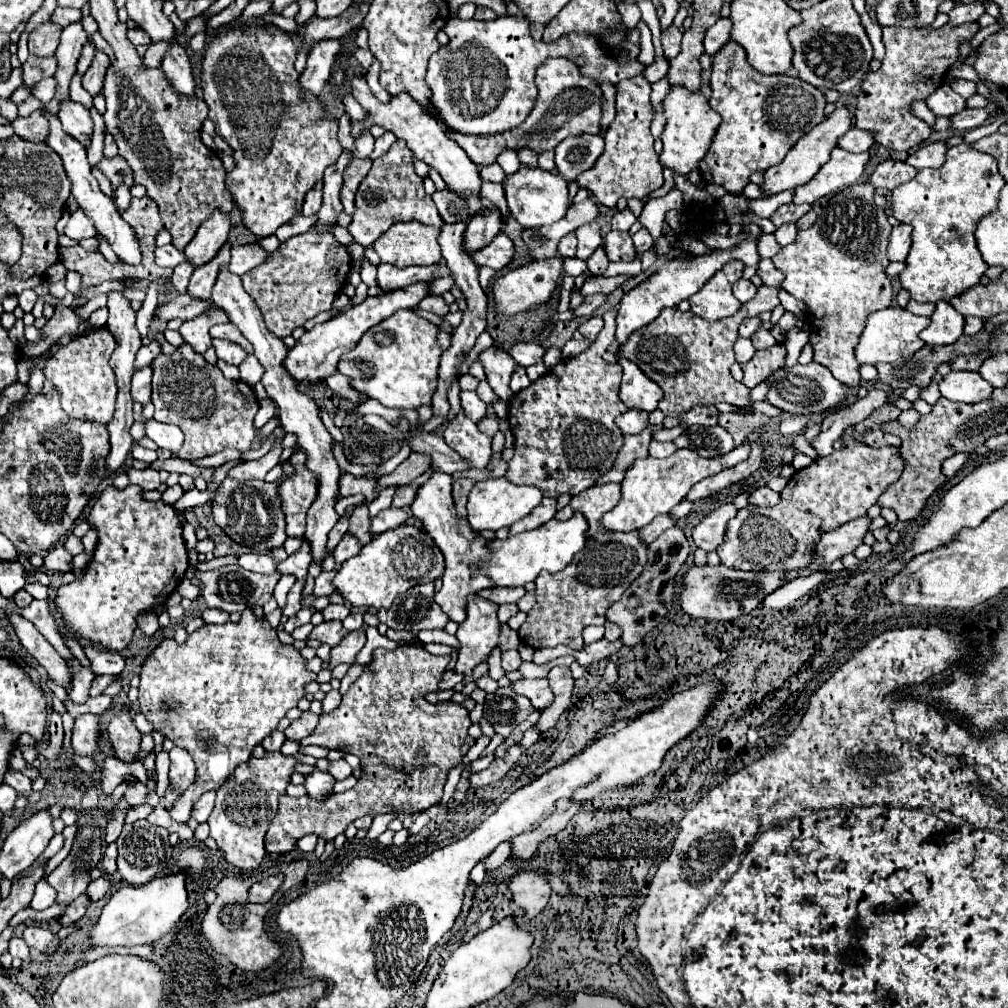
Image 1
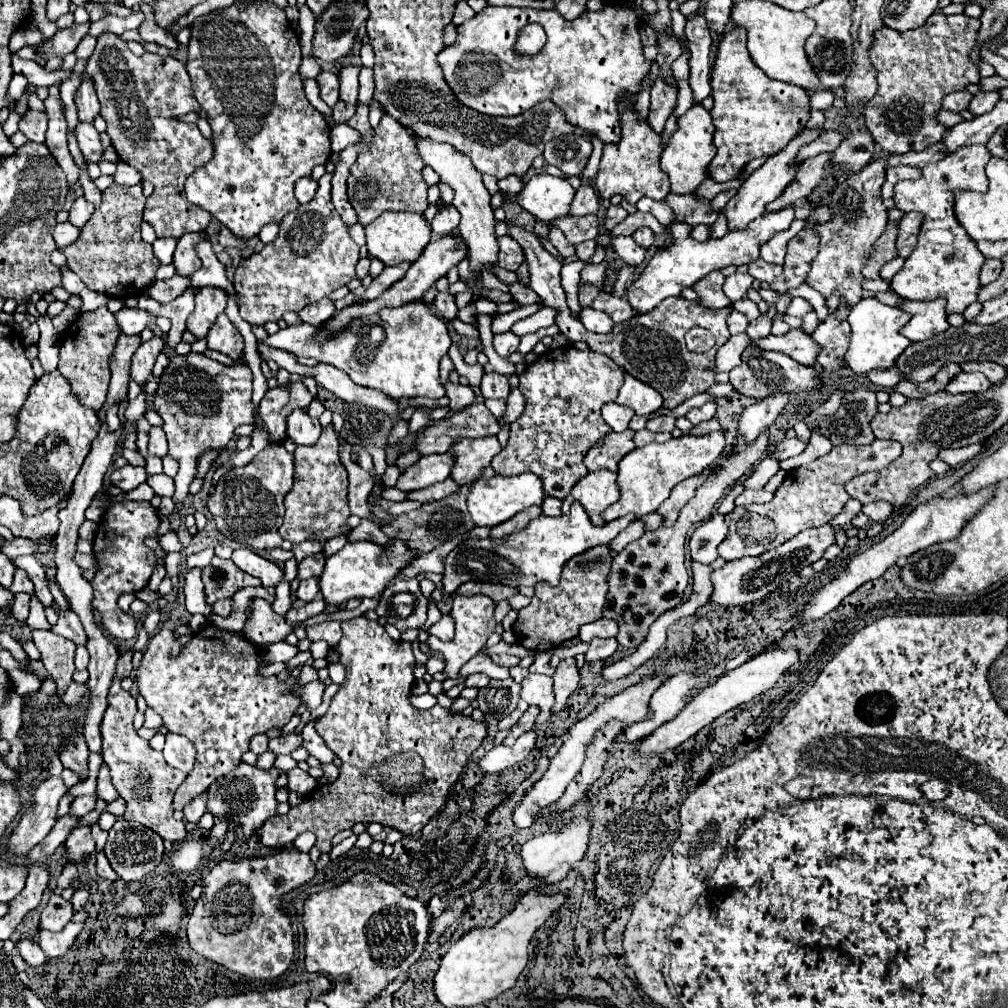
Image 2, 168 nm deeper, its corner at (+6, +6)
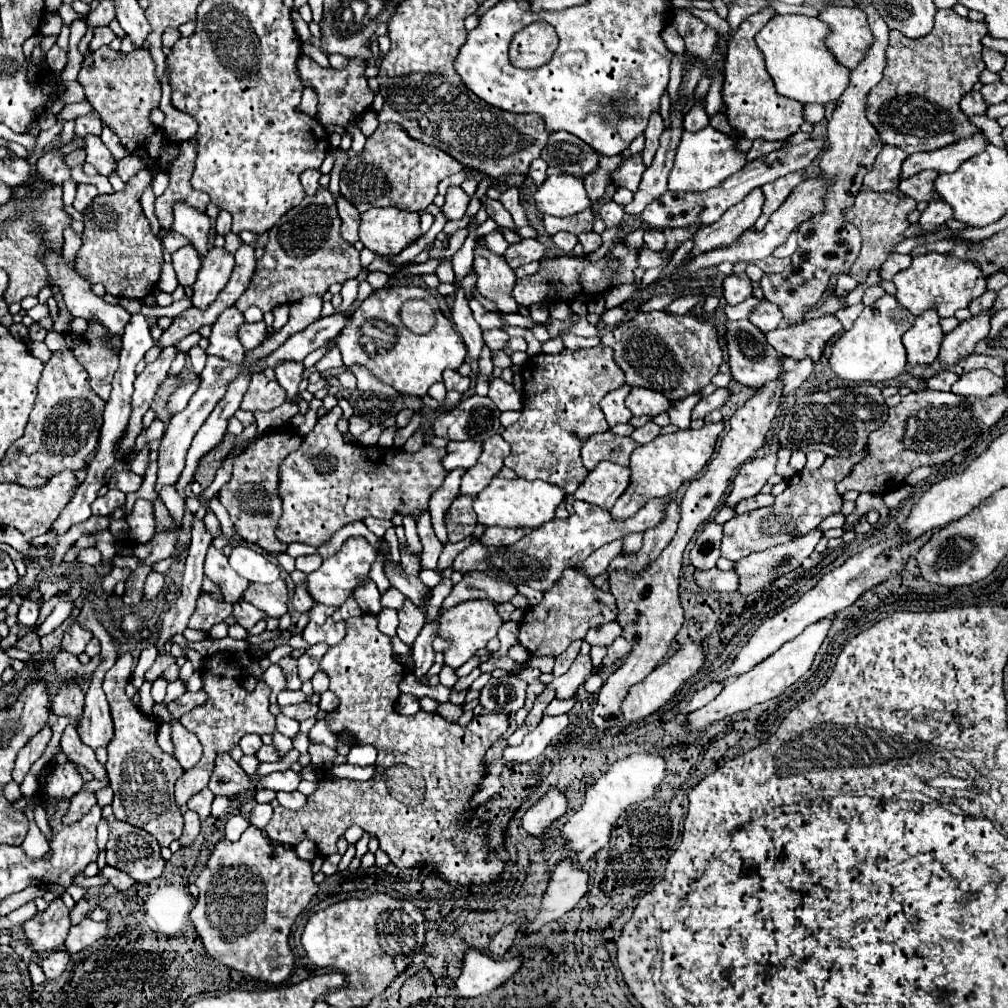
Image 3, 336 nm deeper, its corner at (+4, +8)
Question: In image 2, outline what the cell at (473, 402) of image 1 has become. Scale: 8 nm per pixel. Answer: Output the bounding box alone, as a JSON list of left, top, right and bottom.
[446,382,474,412]

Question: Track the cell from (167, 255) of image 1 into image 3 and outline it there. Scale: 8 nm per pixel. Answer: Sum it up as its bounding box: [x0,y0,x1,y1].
[160,232,190,254]

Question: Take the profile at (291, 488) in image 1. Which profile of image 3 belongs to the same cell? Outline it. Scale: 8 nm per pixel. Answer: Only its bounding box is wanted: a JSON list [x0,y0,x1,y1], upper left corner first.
[276,406,448,548]

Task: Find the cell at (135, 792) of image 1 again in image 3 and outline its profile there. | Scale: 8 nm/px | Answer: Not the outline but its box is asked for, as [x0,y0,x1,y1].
[62,726,108,780]

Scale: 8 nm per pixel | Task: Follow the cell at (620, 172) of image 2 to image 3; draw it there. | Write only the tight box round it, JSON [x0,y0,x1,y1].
[612,154,646,192]

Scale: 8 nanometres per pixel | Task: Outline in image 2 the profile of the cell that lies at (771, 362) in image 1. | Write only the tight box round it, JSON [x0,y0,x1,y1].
[758,330,820,366]

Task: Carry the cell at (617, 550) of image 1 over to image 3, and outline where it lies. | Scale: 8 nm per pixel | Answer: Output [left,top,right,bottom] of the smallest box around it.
[520,566,616,656]

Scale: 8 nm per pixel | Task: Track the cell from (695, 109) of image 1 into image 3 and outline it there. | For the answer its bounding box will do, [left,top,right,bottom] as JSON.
[668,126,746,192]

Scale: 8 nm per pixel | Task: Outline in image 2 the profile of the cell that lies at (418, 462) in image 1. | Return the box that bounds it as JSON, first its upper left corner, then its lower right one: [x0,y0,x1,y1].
[414,402,500,454]

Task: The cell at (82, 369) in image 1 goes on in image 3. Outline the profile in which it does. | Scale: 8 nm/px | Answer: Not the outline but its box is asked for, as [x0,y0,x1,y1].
[74,320,120,400]

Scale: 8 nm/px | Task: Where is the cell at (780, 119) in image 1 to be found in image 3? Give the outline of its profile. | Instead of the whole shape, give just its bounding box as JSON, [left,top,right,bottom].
[722,10,804,154]

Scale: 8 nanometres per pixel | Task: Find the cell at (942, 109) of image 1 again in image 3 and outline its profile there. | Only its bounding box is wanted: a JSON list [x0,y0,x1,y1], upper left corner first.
[960,90,986,116]

